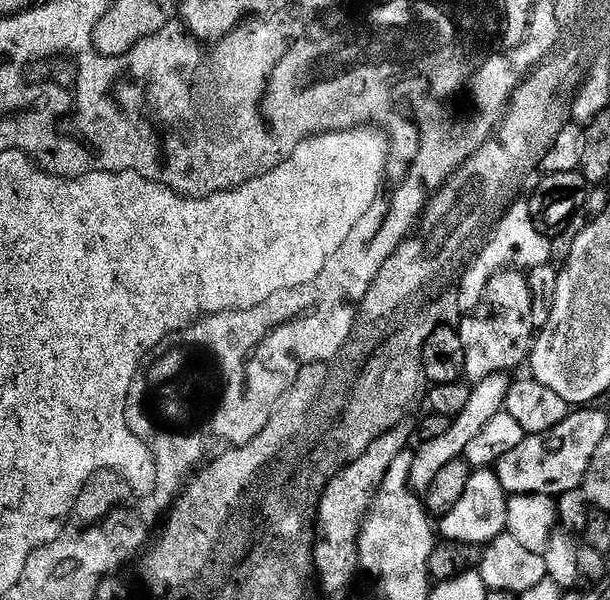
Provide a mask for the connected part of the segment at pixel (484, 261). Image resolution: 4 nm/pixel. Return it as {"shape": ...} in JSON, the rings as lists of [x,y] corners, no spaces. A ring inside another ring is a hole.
{"shape":[[[527,205],[527,207],[518,206],[510,206],[503,214],[483,248],[477,252],[473,260],[466,265],[466,269],[462,272],[457,291],[459,312],[473,312],[474,307],[478,305],[479,299],[482,297],[488,279],[499,270],[517,268],[522,271],[529,271],[536,266],[547,264],[551,260],[551,236],[536,229],[538,225],[542,225],[542,219],[536,219],[542,213],[538,212],[538,207],[533,205]]]}

